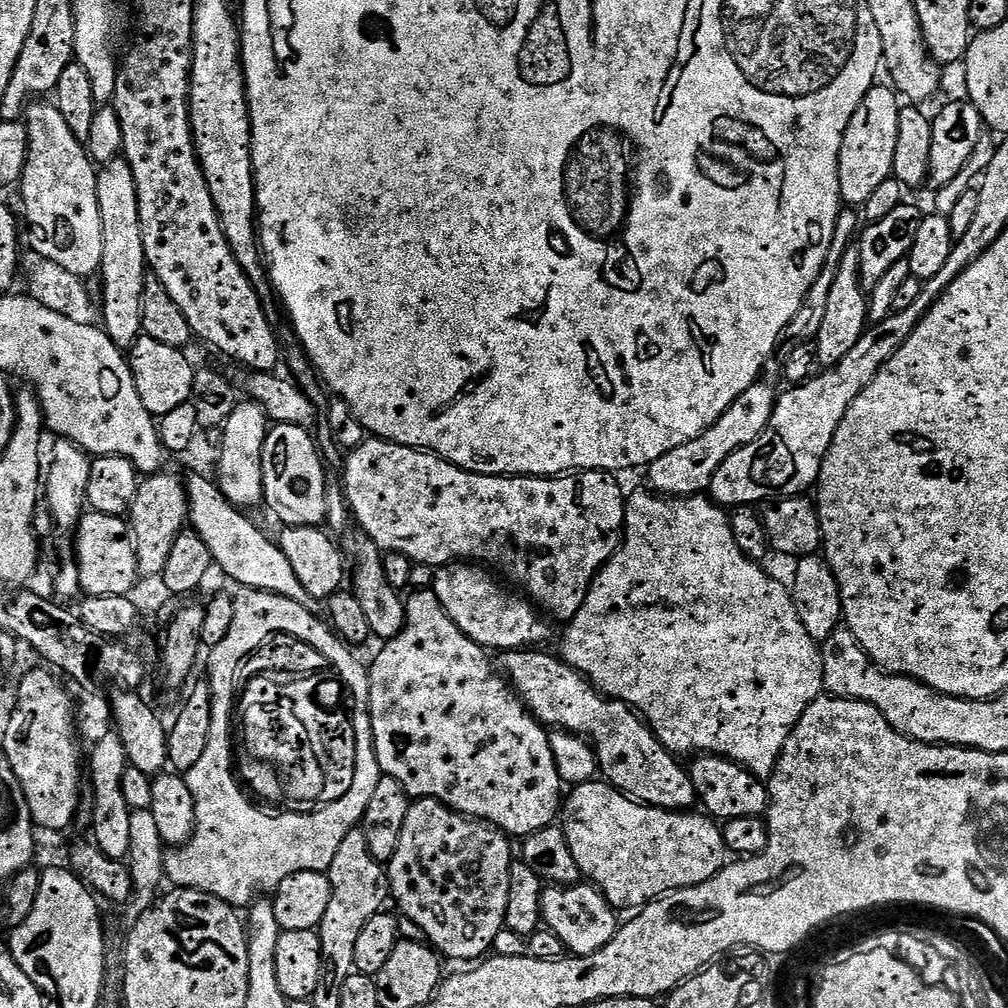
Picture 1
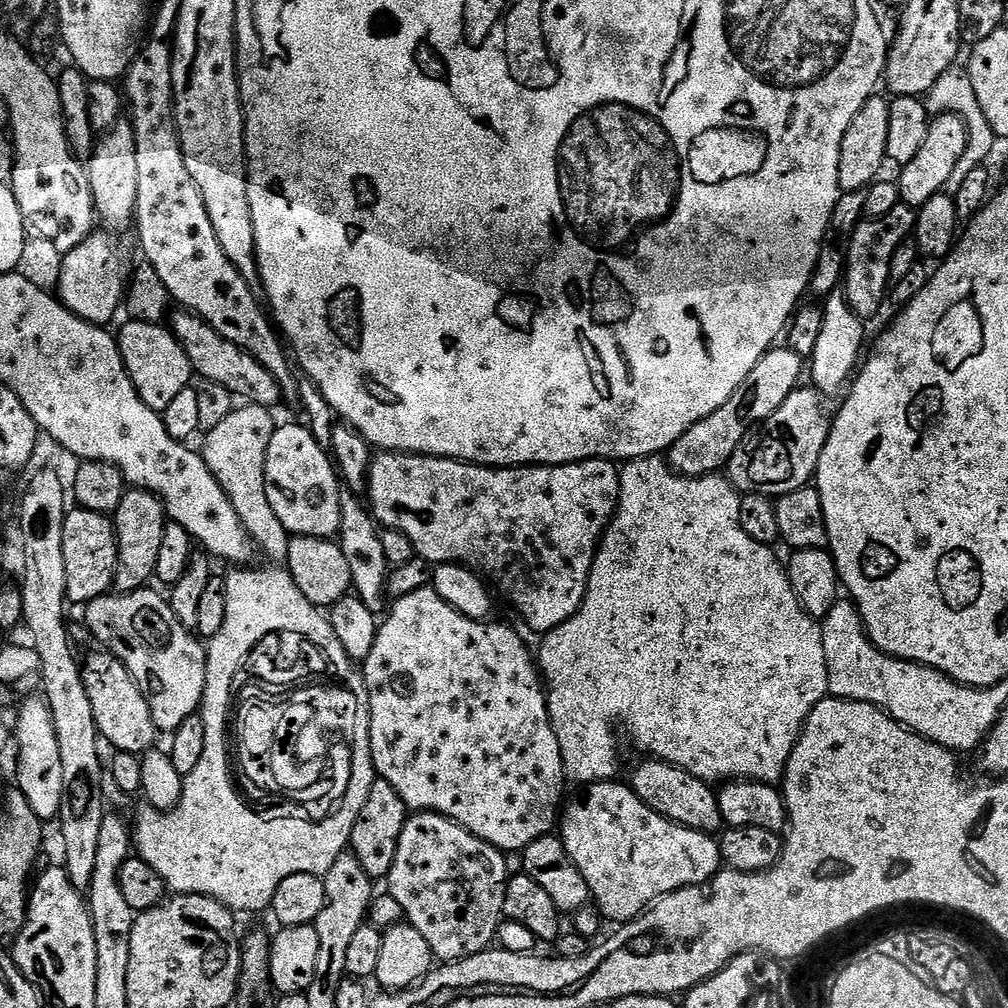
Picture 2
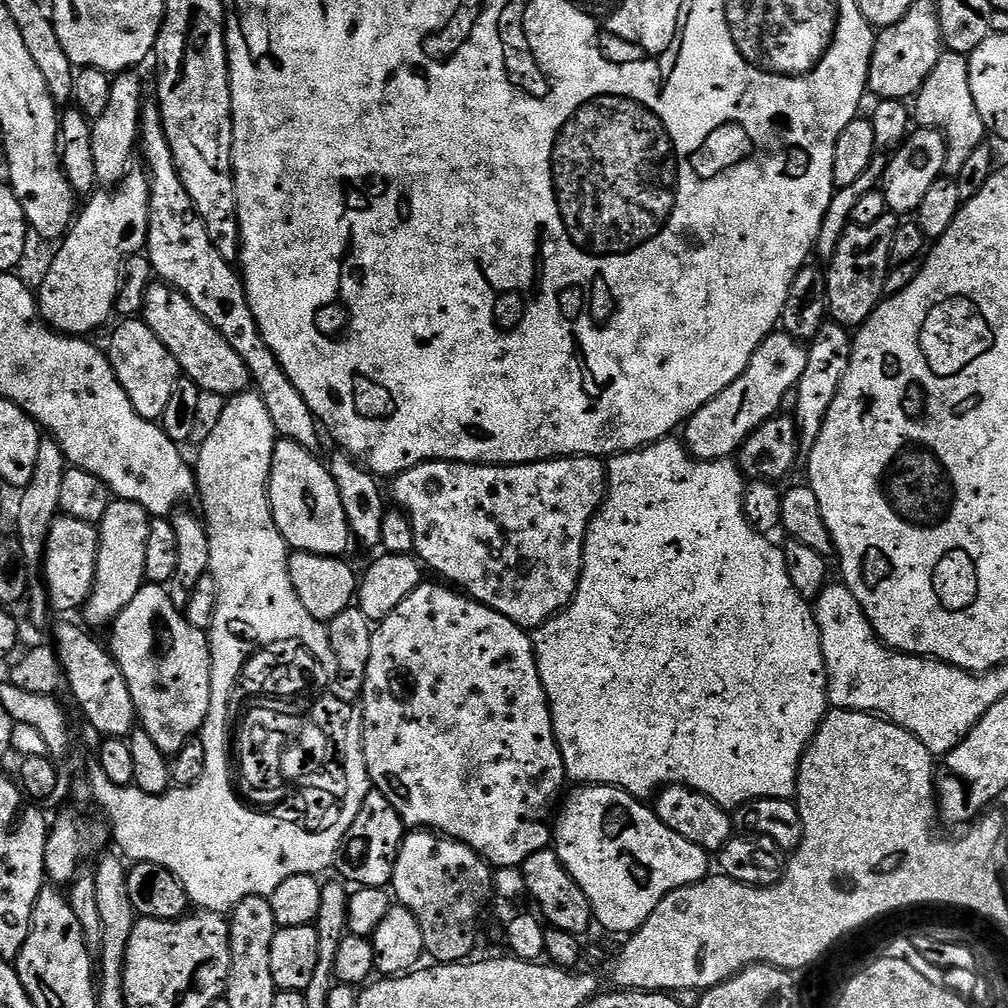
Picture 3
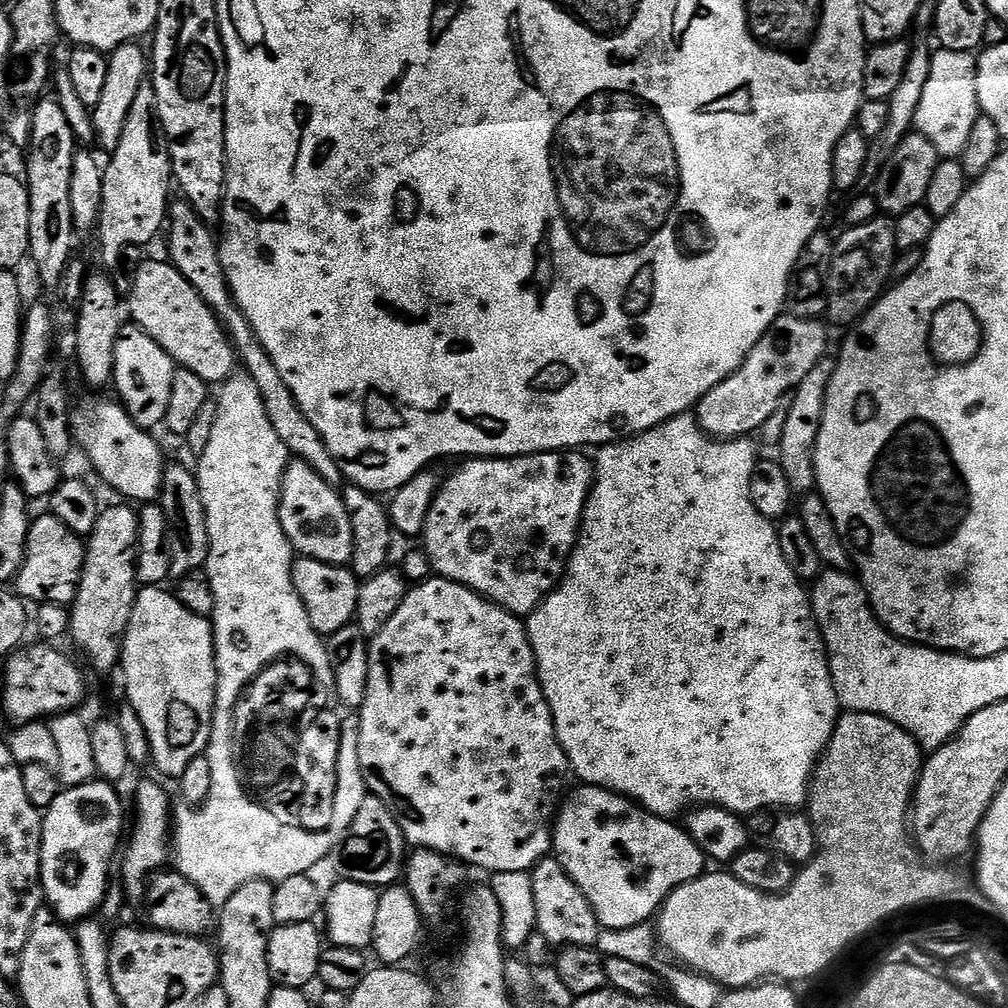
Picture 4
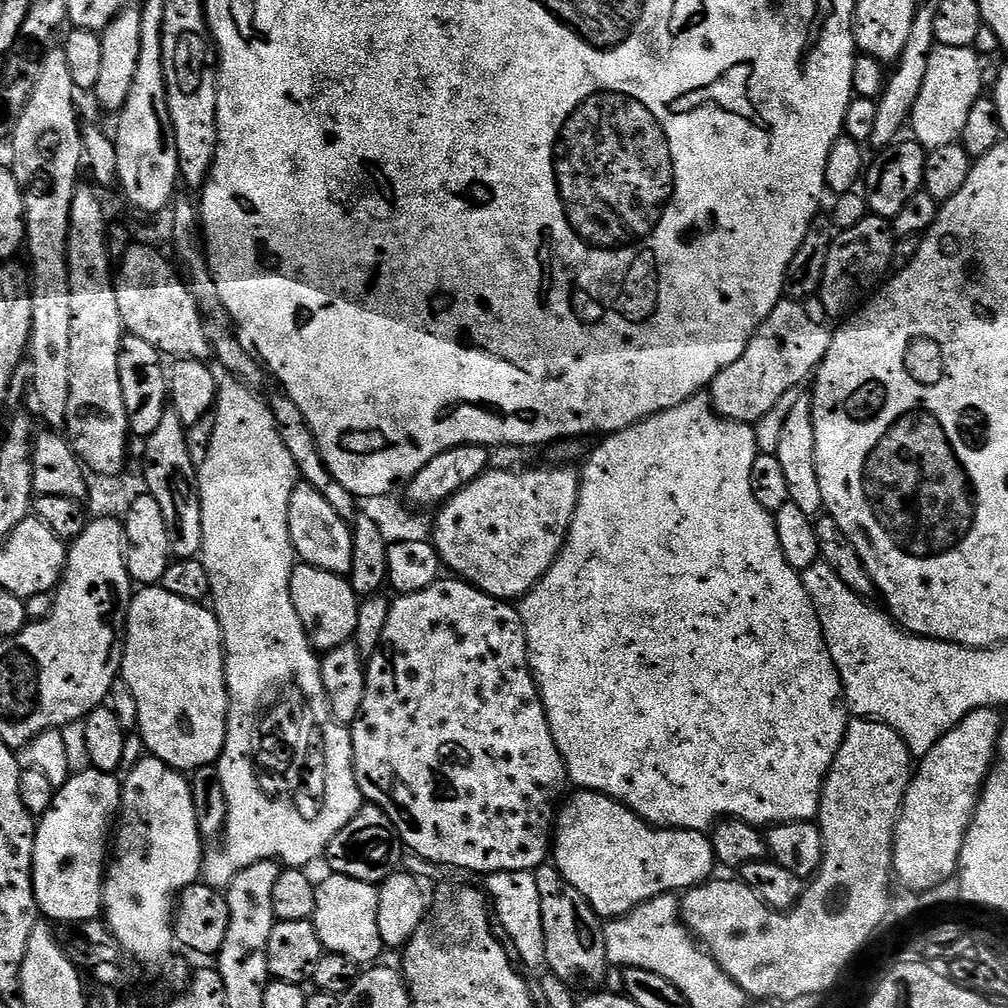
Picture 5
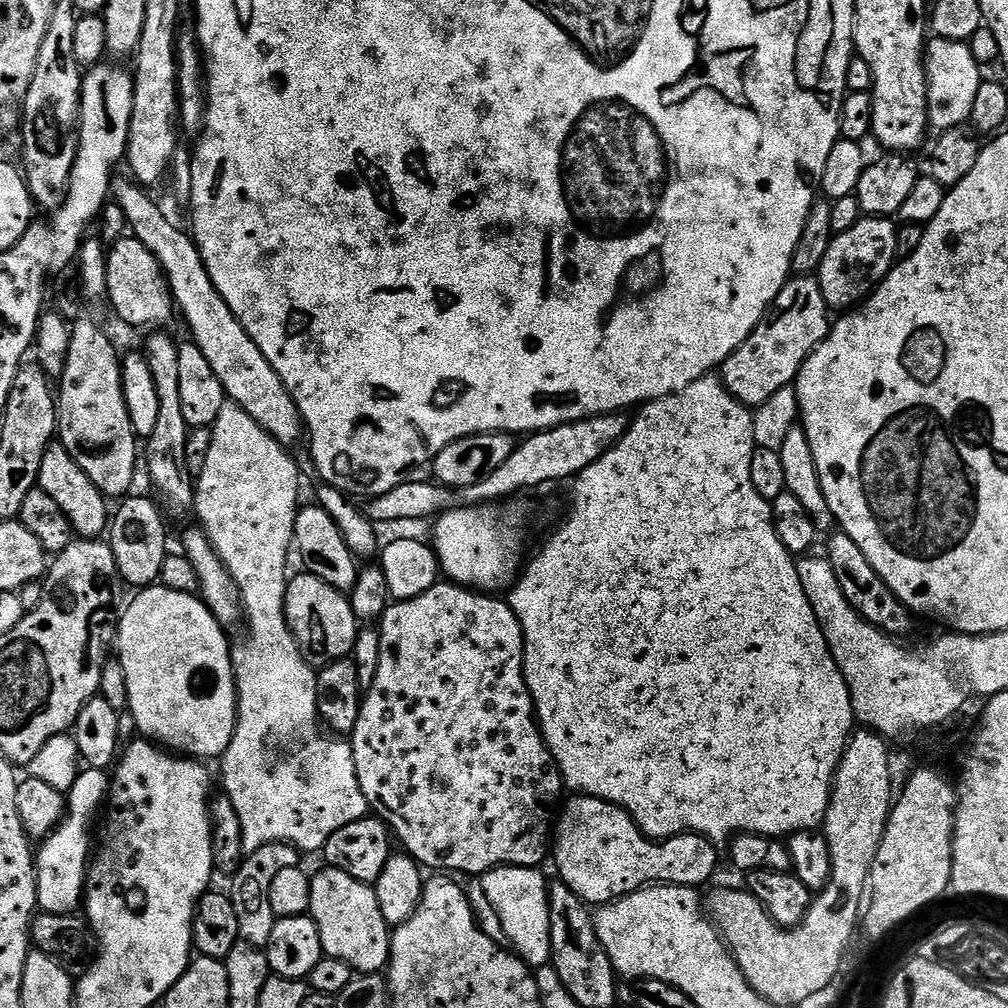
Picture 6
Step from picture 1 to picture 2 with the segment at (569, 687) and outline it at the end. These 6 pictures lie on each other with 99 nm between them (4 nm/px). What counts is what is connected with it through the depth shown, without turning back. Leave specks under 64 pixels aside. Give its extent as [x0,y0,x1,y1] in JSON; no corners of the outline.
[630,760,725,834]

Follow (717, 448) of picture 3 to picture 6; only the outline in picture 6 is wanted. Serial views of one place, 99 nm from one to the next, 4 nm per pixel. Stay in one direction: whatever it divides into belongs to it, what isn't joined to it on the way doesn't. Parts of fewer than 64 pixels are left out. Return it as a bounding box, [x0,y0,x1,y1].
[718,275,830,410]

